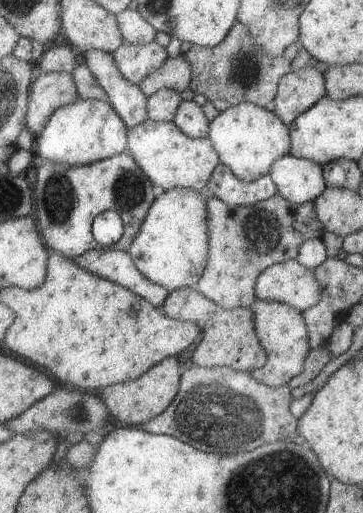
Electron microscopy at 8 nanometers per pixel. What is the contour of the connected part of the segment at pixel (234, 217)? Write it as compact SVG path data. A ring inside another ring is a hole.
M280 194L247 206L232 207L218 198L209 196L207 207L208 255L202 275L193 287L206 299L226 309L250 308L257 300L254 286L258 275L268 266L295 259L296 252L306 239L318 237L324 232L323 225L318 221L312 202L293 204L287 202Z

